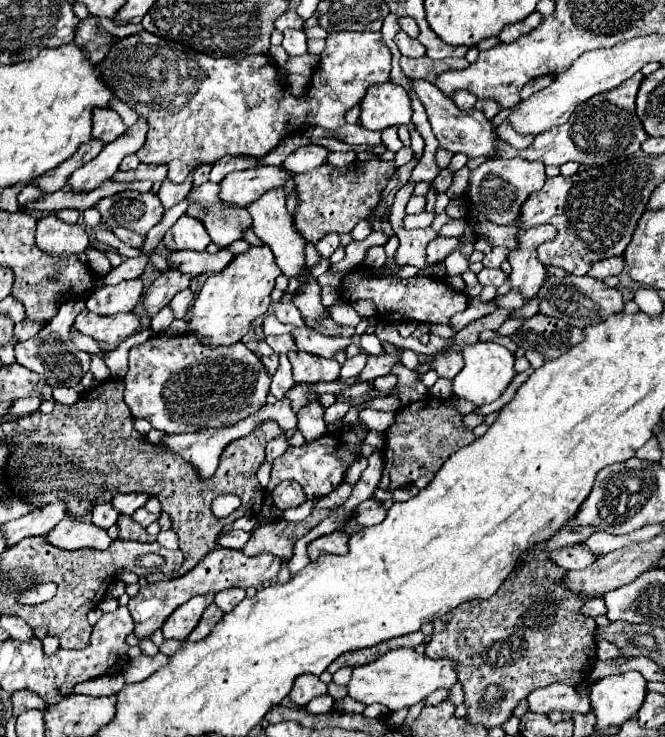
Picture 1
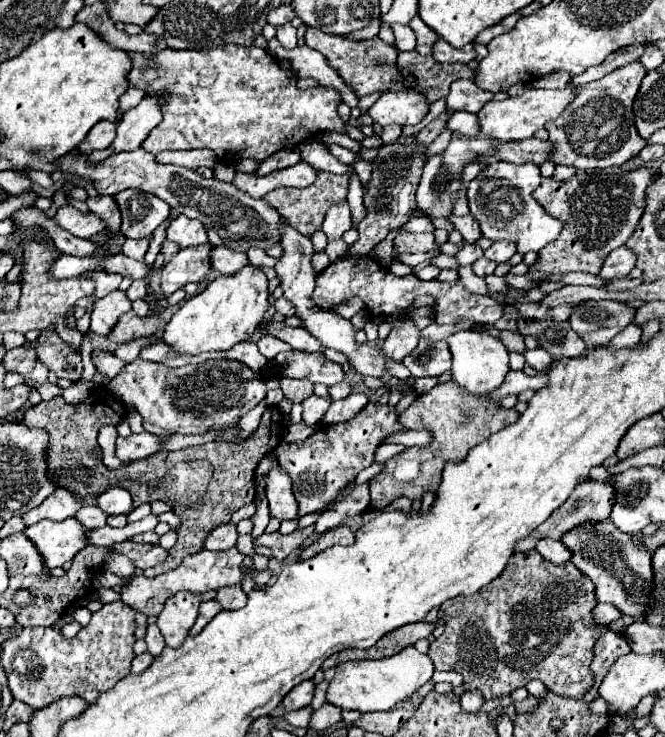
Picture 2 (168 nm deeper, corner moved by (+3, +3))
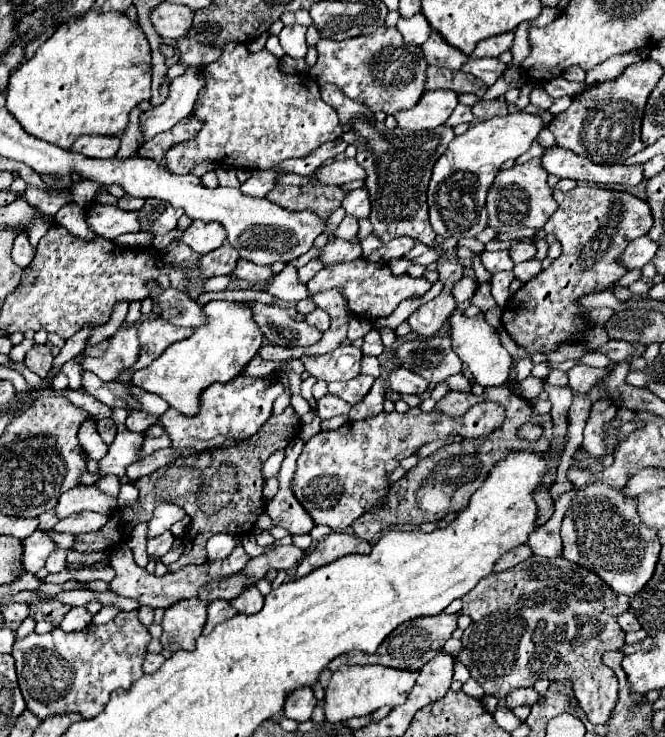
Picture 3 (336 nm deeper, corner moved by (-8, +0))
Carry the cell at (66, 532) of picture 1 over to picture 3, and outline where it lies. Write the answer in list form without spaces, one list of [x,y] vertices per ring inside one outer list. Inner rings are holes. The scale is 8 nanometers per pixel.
[[[35,531],[31,537],[23,539],[23,567],[29,573],[37,573],[45,567],[45,559],[57,549],[51,539],[51,531]]]

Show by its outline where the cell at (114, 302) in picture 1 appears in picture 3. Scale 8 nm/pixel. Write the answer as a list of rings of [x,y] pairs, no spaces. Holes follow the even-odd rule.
[[[121,325],[109,337],[109,349],[103,357],[75,357],[83,365],[83,369],[93,371],[103,381],[115,381],[119,371],[133,365],[139,355],[139,341],[137,341],[137,325]]]

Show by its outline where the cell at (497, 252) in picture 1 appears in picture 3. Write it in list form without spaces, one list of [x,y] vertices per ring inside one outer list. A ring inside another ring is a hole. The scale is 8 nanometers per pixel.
[[[521,241],[521,243],[515,243],[511,249],[509,249],[509,257],[513,259],[513,263],[523,263],[527,259],[531,259],[535,255],[535,245],[531,241]]]

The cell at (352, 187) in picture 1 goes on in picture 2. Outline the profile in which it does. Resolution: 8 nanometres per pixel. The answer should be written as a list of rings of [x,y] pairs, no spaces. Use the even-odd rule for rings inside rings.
[[[320,172],[312,186],[302,188],[302,190],[298,190],[298,188],[276,188],[276,190],[268,192],[264,196],[264,200],[272,208],[276,208],[280,212],[280,216],[292,228],[296,228],[304,236],[310,236],[314,230],[318,230],[322,226],[322,220],[324,220],[324,214],[328,212],[328,208],[332,204],[346,200],[346,192],[348,192],[348,176],[336,176],[330,172]]]

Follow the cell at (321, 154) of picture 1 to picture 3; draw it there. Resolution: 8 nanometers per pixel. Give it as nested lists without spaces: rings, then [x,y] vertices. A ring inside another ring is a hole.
[[[267,169],[267,171],[253,171],[253,175],[240,185],[239,189],[245,195],[251,197],[265,197],[275,185],[277,179],[283,177],[283,171],[277,169]]]

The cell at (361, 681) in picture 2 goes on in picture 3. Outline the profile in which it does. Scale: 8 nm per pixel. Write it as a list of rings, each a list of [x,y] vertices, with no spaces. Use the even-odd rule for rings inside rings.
[[[341,665],[327,687],[325,699],[325,717],[327,721],[345,721],[351,717],[363,717],[369,715],[371,711],[389,705],[389,707],[399,707],[407,699],[407,693],[411,693],[413,685],[417,683],[419,671],[407,671],[407,669],[391,669],[383,665]]]

